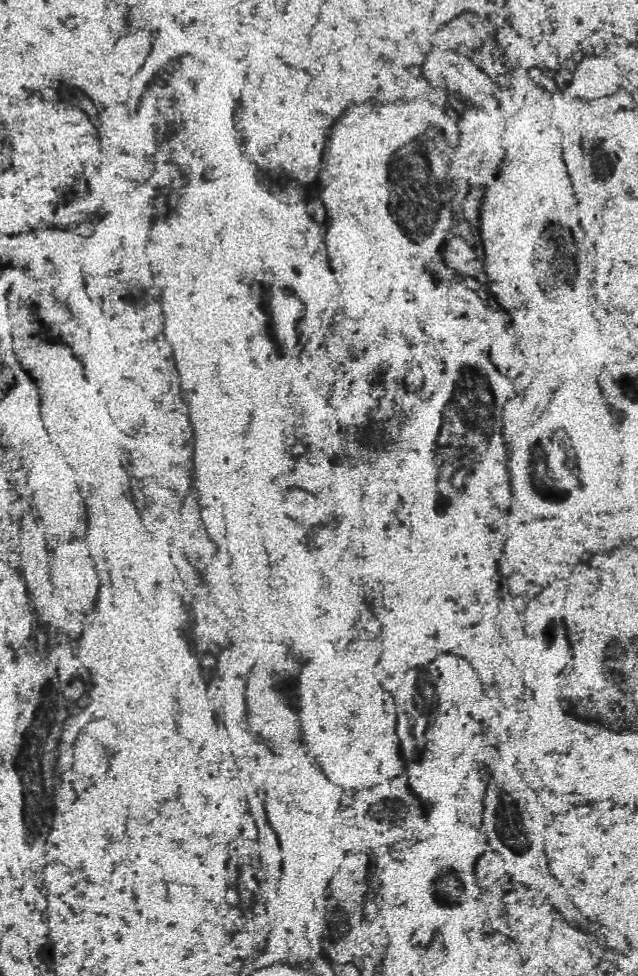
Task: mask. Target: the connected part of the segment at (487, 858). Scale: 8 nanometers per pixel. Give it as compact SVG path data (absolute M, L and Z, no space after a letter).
M486 853L476 861L476 881L480 893L486 893L486 889L494 885L502 885L504 879L506 879L506 867L500 855Z

